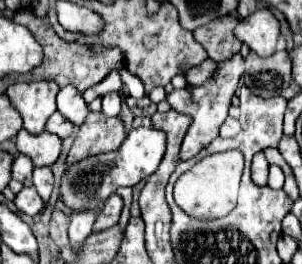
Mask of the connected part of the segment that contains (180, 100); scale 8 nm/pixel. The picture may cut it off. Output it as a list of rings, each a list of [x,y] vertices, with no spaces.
[[[241,54],[233,56],[233,60],[225,60],[225,64],[219,64],[219,70],[215,72],[215,78],[211,82],[207,82],[205,86],[197,86],[197,88],[183,88],[183,90],[173,90],[167,96],[167,102],[177,110],[183,112],[187,116],[191,116],[191,124],[187,128],[187,134],[183,138],[183,146],[181,146],[181,160],[189,160],[195,154],[199,154],[211,140],[215,140],[219,136],[219,128],[227,118],[227,110],[231,106],[231,98],[237,90],[237,82],[243,74],[243,58]]]

